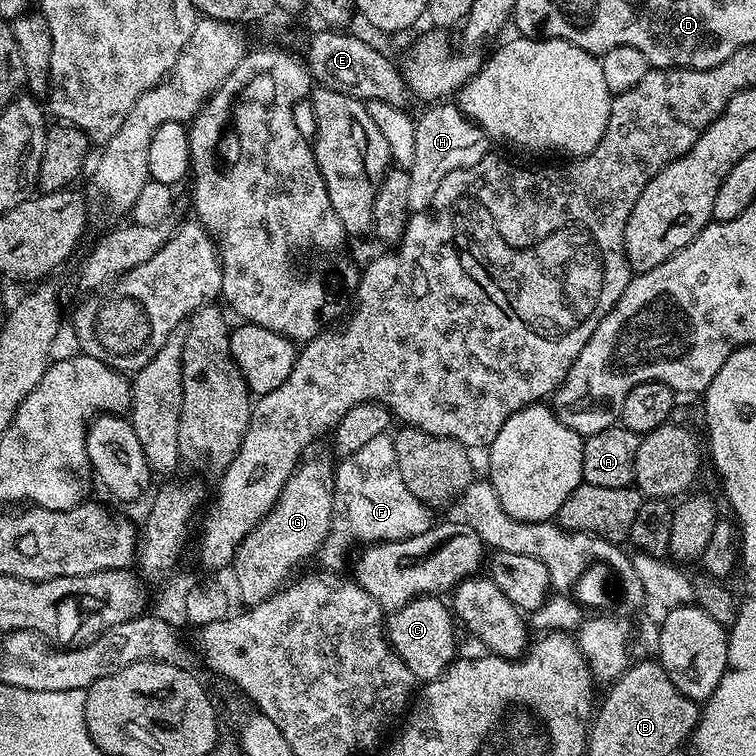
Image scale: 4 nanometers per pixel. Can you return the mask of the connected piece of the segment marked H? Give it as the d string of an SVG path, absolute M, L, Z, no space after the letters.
M440 102L424 117L416 120L414 134L414 166L408 169L410 174L410 209L412 212L423 212L430 206L442 178L459 168L469 168L477 164L483 156L489 155L489 137L464 111L452 102Z

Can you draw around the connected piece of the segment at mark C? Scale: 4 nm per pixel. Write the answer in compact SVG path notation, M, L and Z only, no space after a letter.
M439 595L419 596L416 600L406 602L406 606L391 613L386 620L386 635L389 644L420 682L438 679L458 656L456 652L457 625L454 623L454 616L449 605L445 601L443 604L440 600L443 599Z

